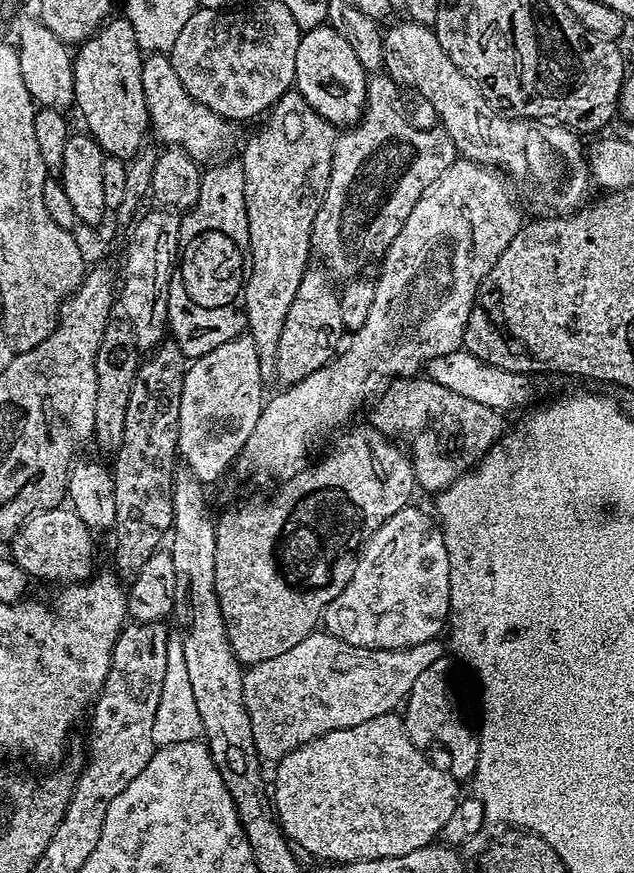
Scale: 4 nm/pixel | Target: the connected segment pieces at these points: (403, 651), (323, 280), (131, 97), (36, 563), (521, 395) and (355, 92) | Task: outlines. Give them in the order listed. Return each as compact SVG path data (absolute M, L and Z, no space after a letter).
M317 630L310 633L306 638L302 638L302 642L298 642L298 646L294 646L294 650L286 650L286 654L278 654L278 658L270 658L266 662L258 662L251 665L244 673L244 705L250 714L257 752L260 753L265 761L278 762L283 756L290 754L298 746L302 746L322 734L330 734L330 730L346 730L354 726L362 726L362 722L370 722L370 718L378 718L379 716L395 713L407 701L408 691L414 686L414 682L418 682L418 678L422 675L422 670L434 666L434 662L438 662L445 655L445 645L443 648L440 643L439 639L435 639L430 642L422 642L418 646L399 648L398 650L374 650L373 648L350 646L338 638L329 636L323 630Z
M309 266L302 274L302 282L298 282L298 294L294 294L294 302L290 302L286 322L282 325L282 338L278 338L276 380L284 386L297 384L302 378L314 374L314 370L329 364L346 336L339 309L341 293L327 267L319 267Z
M109 19L75 49L72 62L74 104L84 115L84 124L88 127L85 129L105 154L131 158L145 147L144 139L150 133L148 103L142 88L144 56L128 19L116 19Z
M71 507L48 508L28 517L16 529L11 537L10 556L29 577L45 576L48 580L64 580L60 582L68 584L81 583L87 581L95 569L92 539L91 529Z
M465 348L428 360L424 367L424 374L438 385L499 412L507 412L506 410L514 410L526 405L541 388L541 380L543 380L533 373L502 370L501 367L478 359Z
M321 26L307 29L301 35L298 42L295 91L302 98L306 98L308 105L333 126L351 126L364 115L364 106L368 102L368 77L369 73L362 66L362 62L358 62L358 54L354 54L350 42L346 42L346 38L338 34L338 30L331 26Z

